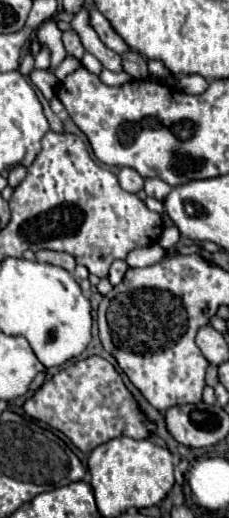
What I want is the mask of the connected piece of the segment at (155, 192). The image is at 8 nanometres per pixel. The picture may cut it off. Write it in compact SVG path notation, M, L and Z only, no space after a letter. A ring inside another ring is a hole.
M147 178L145 180L145 192L147 192L147 196L163 200L171 192L171 186L167 182L163 182L161 178Z

